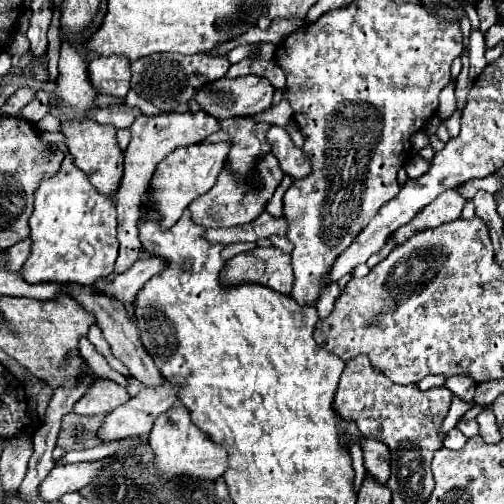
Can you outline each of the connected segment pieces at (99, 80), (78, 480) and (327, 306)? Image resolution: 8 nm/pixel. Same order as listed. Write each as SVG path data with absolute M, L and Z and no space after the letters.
M98 57L88 65L90 83L102 95L114 95L116 99L126 99L130 91L130 71L128 59L124 57Z
M102 461L94 463L72 463L72 465L56 465L46 479L38 487L38 495L42 501L58 501L64 493L72 493L90 483L90 477L98 475Z
M330 283L330 285L320 293L320 297L316 299L316 309L318 309L318 315L320 315L320 317L324 317L324 315L328 315L328 313L332 311L332 305L334 305L334 301L336 301L338 295L340 295L338 283Z

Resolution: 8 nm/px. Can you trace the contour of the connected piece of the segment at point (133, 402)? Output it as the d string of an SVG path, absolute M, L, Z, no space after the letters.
M168 379L158 387L142 387L140 393L116 407L98 429L100 439L116 441L150 433L156 417L178 403L180 387Z

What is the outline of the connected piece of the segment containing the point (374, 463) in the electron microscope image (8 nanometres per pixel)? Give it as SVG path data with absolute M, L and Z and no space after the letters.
M362 439L362 449L364 449L366 471L380 483L386 483L390 477L390 449L388 449L388 445L384 445L376 439Z

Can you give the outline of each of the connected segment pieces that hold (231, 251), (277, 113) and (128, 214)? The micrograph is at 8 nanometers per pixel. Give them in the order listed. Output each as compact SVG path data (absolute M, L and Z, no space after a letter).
M238 243L238 245L226 245L222 249L222 259L232 259L234 255L242 253L242 251L248 251L248 249L254 249L256 245L254 243Z
M284 91L282 101L278 105L272 105L270 109L249 117L256 122L272 123L272 125L282 125L284 127L292 119L292 107L290 107L290 103L286 99L286 91Z
M186 111L186 113L160 113L154 117L148 115L138 115L136 121L132 123L132 139L128 149L124 151L124 175L120 181L120 189L114 195L116 211L118 211L118 241L120 241L120 251L118 259L114 265L114 273L122 273L132 267L134 261L140 259L140 249L142 241L138 239L138 219L140 219L140 203L144 199L144 193L150 185L152 171L156 165L174 149L194 145L204 141L208 135L216 133L220 129L218 119L212 115L204 115L204 111Z

